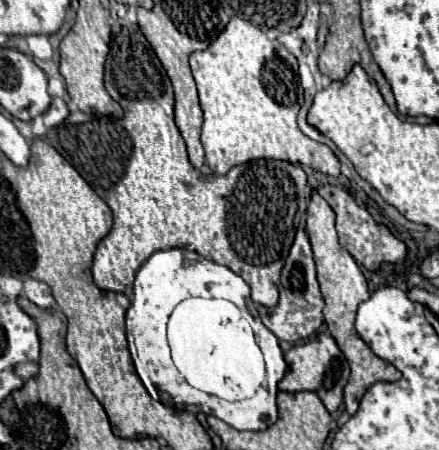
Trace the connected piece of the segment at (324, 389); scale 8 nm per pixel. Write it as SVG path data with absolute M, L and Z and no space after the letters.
M320 333L318 337L310 339L308 343L292 347L284 355L284 359L288 363L288 371L286 371L284 379L278 383L280 391L312 391L322 399L324 407L330 413L334 413L342 405L342 391L344 391L344 385L348 383L350 369L348 369L348 363L344 359L340 347L328 333Z

